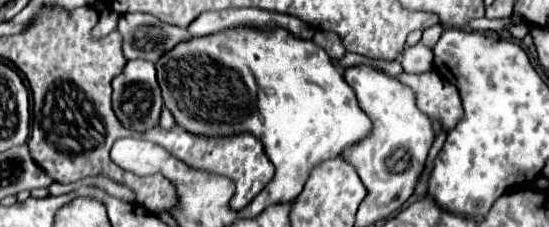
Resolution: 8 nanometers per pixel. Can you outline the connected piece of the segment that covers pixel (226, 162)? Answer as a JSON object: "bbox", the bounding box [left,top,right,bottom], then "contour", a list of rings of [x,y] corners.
{"bbox":[139,123,275,211],"contour":[[[175,123],[173,129],[165,131],[161,125],[155,125],[155,129],[149,129],[147,133],[139,135],[141,139],[149,139],[151,143],[157,143],[161,147],[165,147],[171,155],[175,155],[179,161],[183,161],[187,167],[195,169],[195,171],[205,171],[205,173],[213,173],[213,175],[223,175],[229,177],[231,181],[235,181],[235,195],[229,201],[229,207],[233,211],[239,211],[243,207],[247,207],[253,197],[257,193],[261,193],[261,189],[265,189],[265,185],[273,179],[275,169],[271,165],[271,161],[267,159],[263,145],[251,135],[245,133],[245,137],[239,135],[229,135],[229,137],[205,137],[205,135],[193,135],[187,133],[183,127],[179,127]]]}

